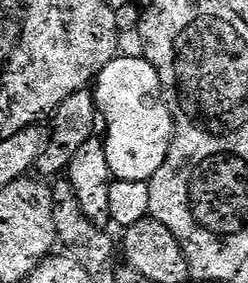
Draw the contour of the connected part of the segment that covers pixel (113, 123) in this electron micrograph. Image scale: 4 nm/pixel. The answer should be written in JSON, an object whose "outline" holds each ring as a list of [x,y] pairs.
{"outline":[[[121,54],[110,61],[106,69],[96,76],[94,94],[97,108],[102,112],[102,123],[108,126],[108,135],[104,139],[106,149],[106,161],[110,161],[110,169],[115,178],[122,181],[142,181],[147,183],[162,169],[162,165],[168,156],[168,150],[174,142],[172,130],[172,114],[168,112],[168,106],[164,103],[164,96],[160,94],[160,82],[154,65],[150,65],[147,59],[132,55]]]}

